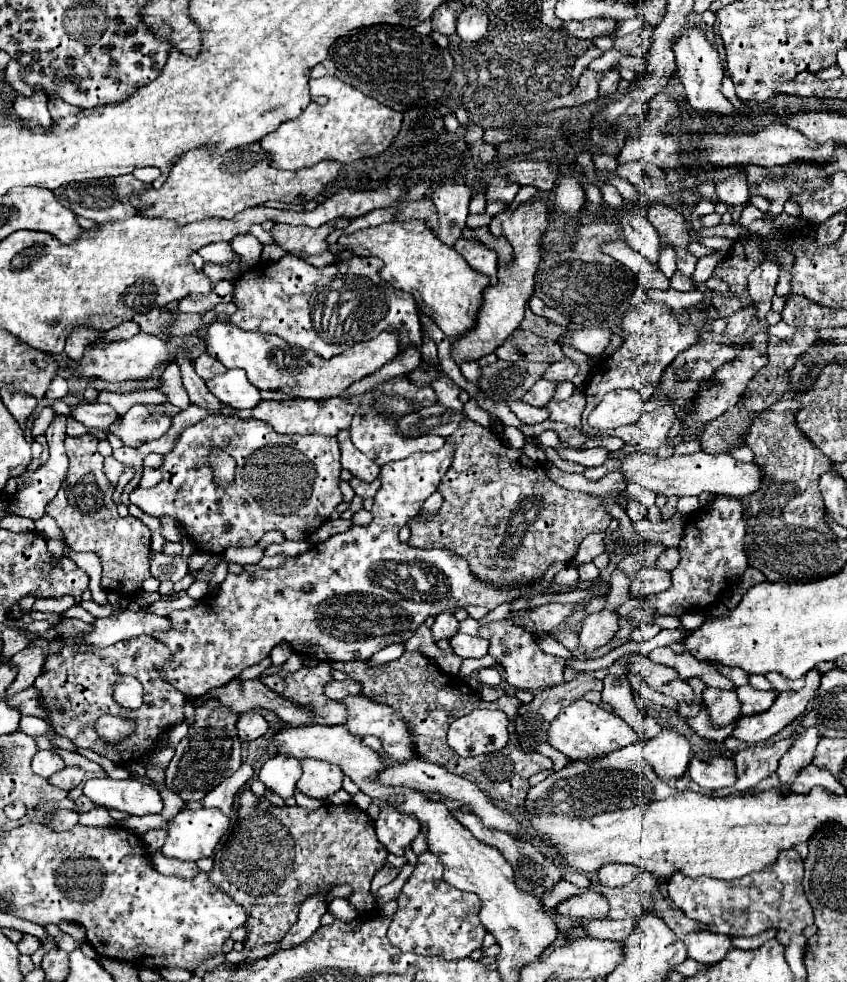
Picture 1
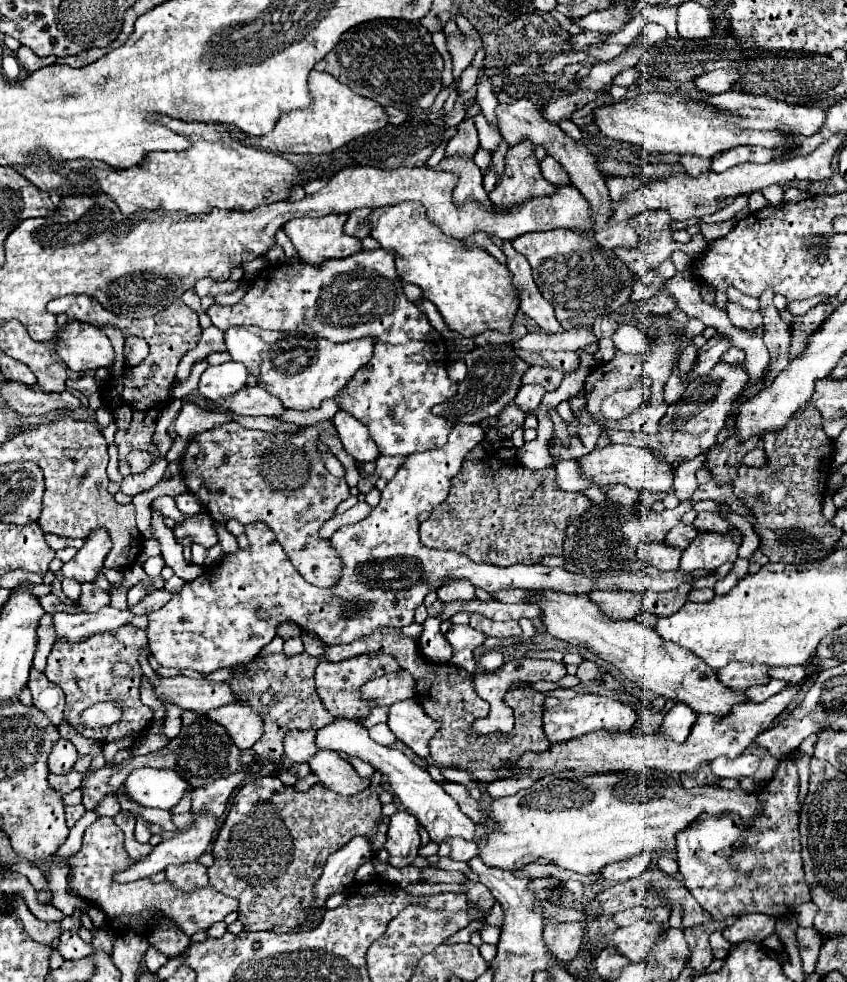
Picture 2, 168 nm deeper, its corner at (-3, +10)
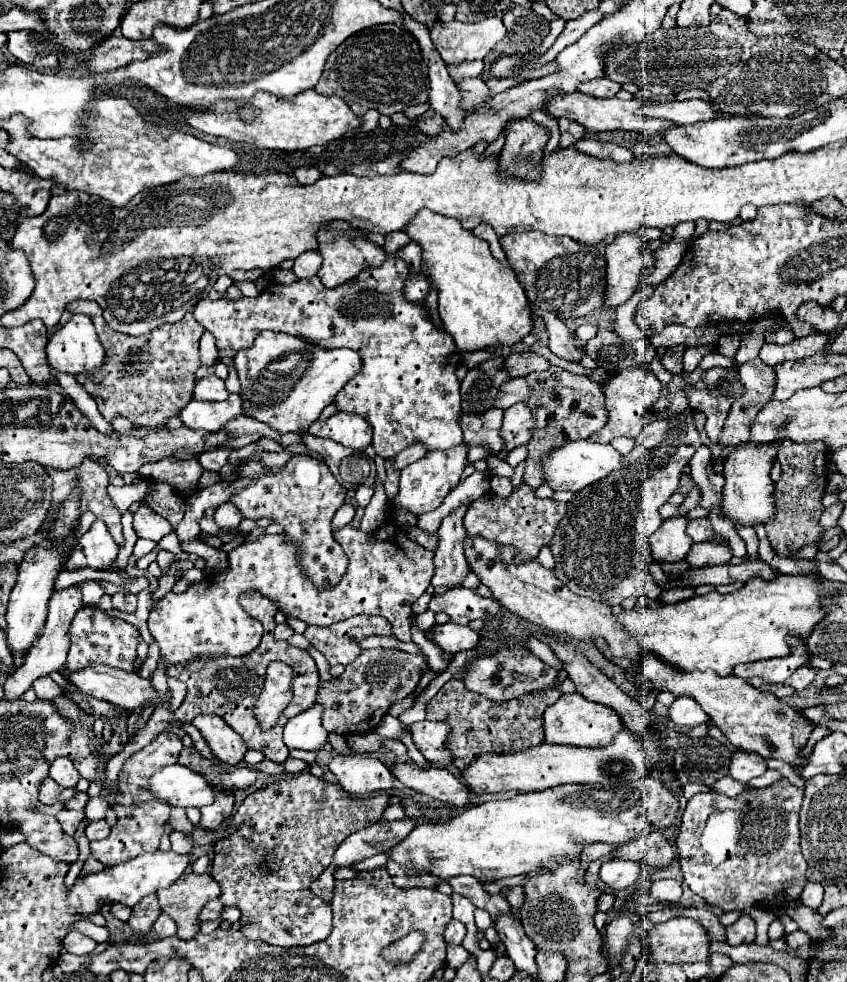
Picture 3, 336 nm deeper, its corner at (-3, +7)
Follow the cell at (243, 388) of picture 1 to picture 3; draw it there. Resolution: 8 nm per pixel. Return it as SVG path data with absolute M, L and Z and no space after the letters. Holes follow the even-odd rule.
M217 375L203 377L195 383L193 399L197 401L225 401L229 397L229 391L225 387L225 381Z

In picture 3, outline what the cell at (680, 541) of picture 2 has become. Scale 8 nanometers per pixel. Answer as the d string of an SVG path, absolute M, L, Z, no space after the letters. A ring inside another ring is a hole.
M697 519L697 521L691 521L687 525L687 533L689 537L697 543L697 541L707 541L709 537L713 537L713 529L709 525L707 519Z

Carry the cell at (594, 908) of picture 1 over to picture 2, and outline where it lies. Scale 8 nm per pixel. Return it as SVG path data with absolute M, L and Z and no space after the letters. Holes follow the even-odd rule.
M543 922L545 944L551 950L551 954L563 964L569 964L579 954L583 930L585 922Z

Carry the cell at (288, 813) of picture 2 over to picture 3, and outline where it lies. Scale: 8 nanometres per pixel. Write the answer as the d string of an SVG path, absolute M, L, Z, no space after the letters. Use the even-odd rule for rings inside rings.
M293 777L247 795L229 823L235 829L215 843L211 871L221 887L221 903L241 911L241 933L281 947L323 941L331 933L331 905L313 895L309 885L331 865L333 853L351 833L381 821L387 803L385 793L379 799L327 797L315 805L293 801Z

